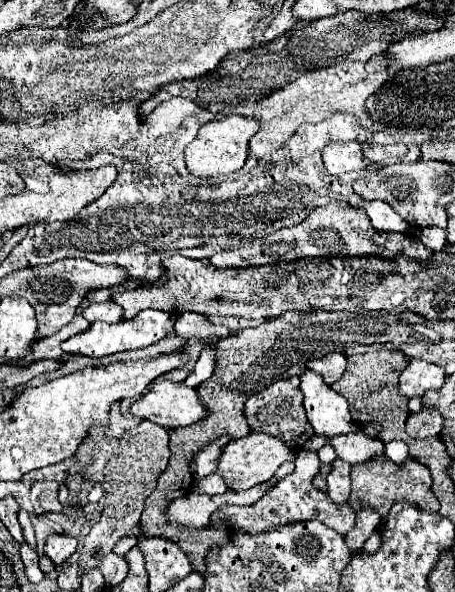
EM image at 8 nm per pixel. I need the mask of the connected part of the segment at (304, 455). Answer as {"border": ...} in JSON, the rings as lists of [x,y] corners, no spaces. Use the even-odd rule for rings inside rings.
{"border":[[[301,450],[297,460],[295,460],[295,470],[285,476],[283,480],[277,482],[275,488],[271,488],[259,502],[255,502],[253,506],[223,506],[221,510],[217,510],[211,516],[211,522],[227,522],[229,530],[235,532],[245,532],[245,534],[261,534],[267,532],[269,528],[277,528],[277,526],[285,526],[291,522],[303,522],[303,520],[319,520],[325,526],[335,526],[335,530],[339,534],[347,534],[349,530],[353,530],[355,526],[355,512],[351,510],[349,504],[335,504],[329,494],[319,492],[313,486],[313,478],[319,472],[319,458],[315,452],[307,452]]]}

